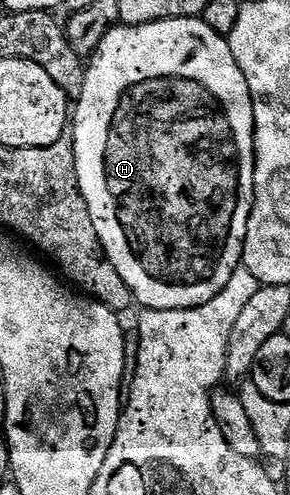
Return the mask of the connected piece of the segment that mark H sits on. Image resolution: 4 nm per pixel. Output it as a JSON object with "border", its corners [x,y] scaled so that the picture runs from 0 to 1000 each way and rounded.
{"border":[[[693,34],[676,36],[583,36],[548,44],[500,44],[479,53],[400,51],[366,71],[359,81],[331,97],[331,105],[314,109],[297,133],[297,160],[290,162],[290,186],[276,186],[276,202],[248,222],[248,277],[255,281],[255,321],[262,323],[262,356],[276,372],[276,388],[303,412],[303,428],[317,436],[317,453],[331,453],[331,477],[345,477],[345,493],[386,525],[386,541],[414,549],[414,566],[441,574],[441,582],[462,594],[466,612],[483,620],[507,618],[507,628],[538,626],[645,626],[676,622],[690,614],[724,610],[731,598],[745,598],[800,566],[800,549],[834,535],[834,511],[841,509],[841,485],[855,477],[855,444],[876,418],[876,220],[869,218],[869,194],[855,186],[855,162],[821,145],[814,121],[793,115],[790,83],[772,81],[769,71],[741,69],[717,48],[700,44]]]}

